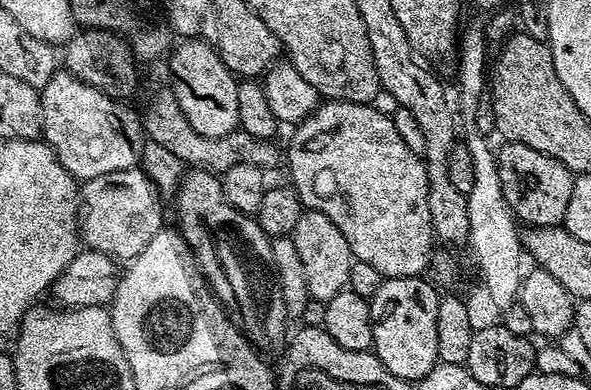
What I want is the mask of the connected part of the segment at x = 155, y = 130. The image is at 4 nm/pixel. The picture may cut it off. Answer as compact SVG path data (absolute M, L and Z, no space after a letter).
M173 89L158 90L150 98L150 103L140 114L144 133L147 139L155 141L161 147L168 148L169 152L190 168L208 170L214 175L221 176L228 168L236 168L236 164L252 164L269 168L278 158L278 150L270 140L253 138L241 128L234 130L228 136L213 138L212 136L200 136L192 124L188 124L188 116L180 108Z

